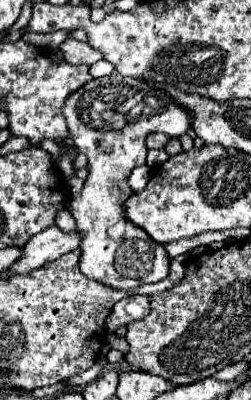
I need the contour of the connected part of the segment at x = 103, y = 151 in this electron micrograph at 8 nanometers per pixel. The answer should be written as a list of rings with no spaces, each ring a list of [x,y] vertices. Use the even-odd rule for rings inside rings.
[[[112,73],[108,77],[90,79],[76,89],[64,103],[64,117],[74,147],[88,157],[90,175],[78,195],[70,199],[70,213],[78,223],[80,241],[80,271],[112,289],[138,289],[146,283],[166,279],[170,273],[170,257],[162,245],[132,225],[124,217],[122,203],[130,197],[126,177],[130,171],[146,163],[146,135],[162,131],[168,137],[180,137],[192,127],[192,113],[178,105],[168,93],[156,89],[152,83]],[[124,249],[124,267],[152,267],[142,277],[124,277],[116,271],[116,253]]]

